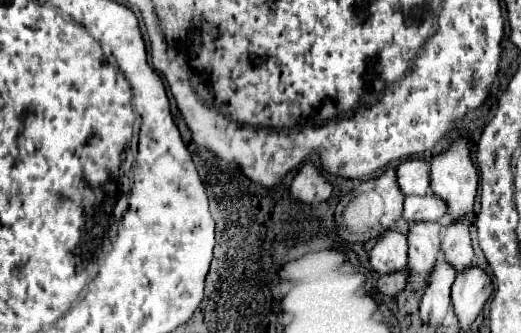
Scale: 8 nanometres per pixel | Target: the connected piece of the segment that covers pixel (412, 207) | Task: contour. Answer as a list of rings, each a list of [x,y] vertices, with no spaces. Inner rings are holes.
[[[428,193],[424,197],[408,195],[404,199],[404,219],[410,221],[440,221],[444,217],[444,203],[436,195]]]

